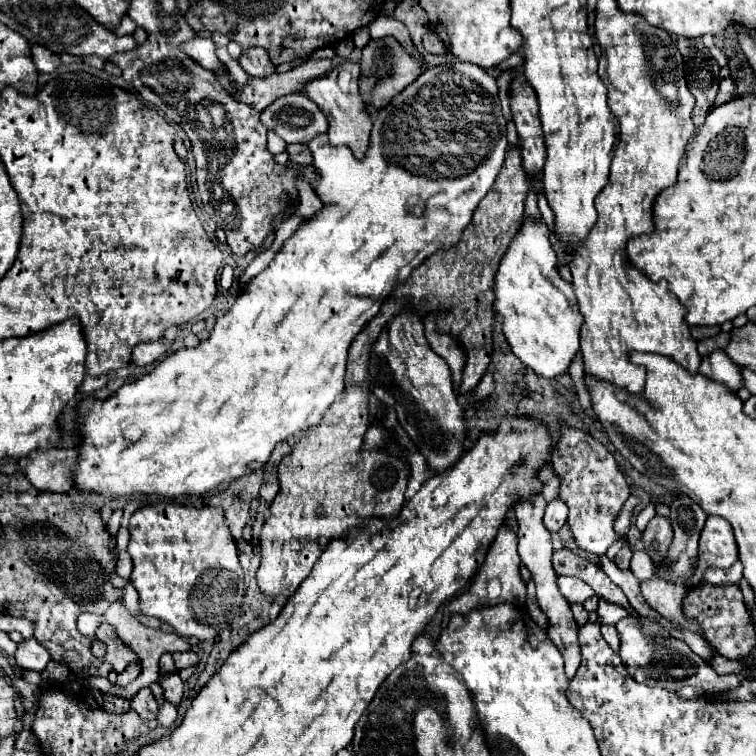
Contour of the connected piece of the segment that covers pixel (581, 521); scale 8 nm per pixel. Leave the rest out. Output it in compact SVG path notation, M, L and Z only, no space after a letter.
M564 426L562 438L552 456L552 468L562 480L560 500L570 510L568 526L574 534L574 542L588 554L604 556L606 550L620 540L620 536L614 532L614 520L630 496L630 486L618 470L616 460L590 434Z

